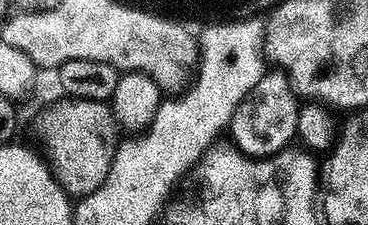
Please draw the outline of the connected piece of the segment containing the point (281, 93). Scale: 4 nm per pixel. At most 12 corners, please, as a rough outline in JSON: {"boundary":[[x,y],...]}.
{"boundary":[[266,70],[239,101],[227,135],[254,157],[297,139],[299,96]]}

